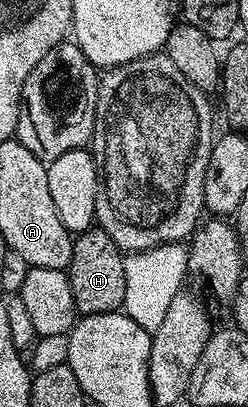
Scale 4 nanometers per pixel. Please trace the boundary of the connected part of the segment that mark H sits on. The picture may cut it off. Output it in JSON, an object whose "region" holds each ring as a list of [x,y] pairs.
{"region":[[[93,225],[73,238],[72,256],[66,270],[76,309],[81,316],[119,311],[123,308],[126,297],[124,255],[103,227]]]}

